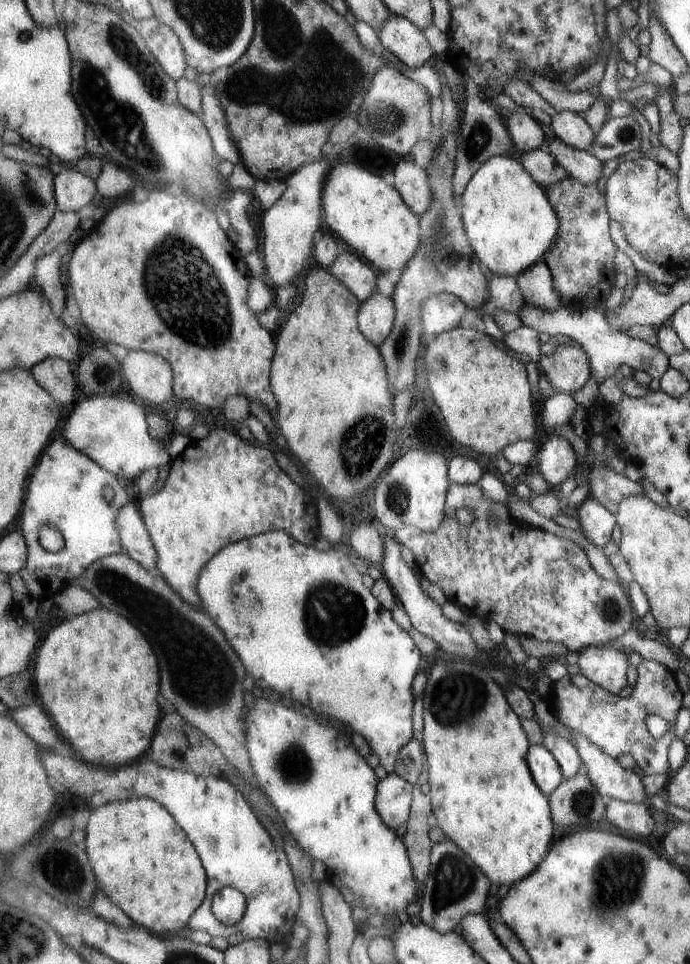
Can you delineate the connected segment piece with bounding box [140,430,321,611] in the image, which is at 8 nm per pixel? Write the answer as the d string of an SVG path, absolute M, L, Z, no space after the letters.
M216 430L203 440L194 440L186 452L174 460L171 475L163 488L144 496L140 506L154 546L158 550L158 566L162 576L186 602L198 606L201 611L205 608L199 591L202 572L228 544L248 540L272 530L286 530L298 542L314 547L321 536L317 499L282 470L272 450L254 444L256 443L249 443L239 434L228 430Z

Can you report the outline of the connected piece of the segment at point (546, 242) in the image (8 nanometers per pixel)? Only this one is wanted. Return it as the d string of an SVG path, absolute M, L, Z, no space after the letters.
M498 156L484 164L460 203L473 248L483 266L495 275L517 278L538 262L544 262L550 250L562 240L561 215L549 198L548 190L534 179L522 162L511 156Z

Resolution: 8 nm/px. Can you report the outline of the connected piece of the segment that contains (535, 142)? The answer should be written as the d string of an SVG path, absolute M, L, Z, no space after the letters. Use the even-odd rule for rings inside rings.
M530 110L509 112L505 118L516 148L522 153L546 147L546 132L542 128L542 123L534 118Z

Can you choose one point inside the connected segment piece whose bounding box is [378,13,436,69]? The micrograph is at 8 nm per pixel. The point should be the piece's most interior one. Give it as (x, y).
(401, 36)

